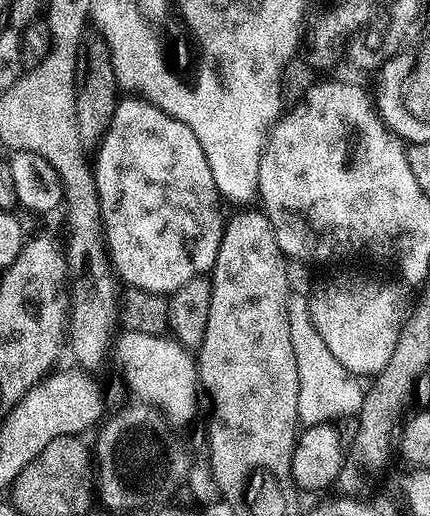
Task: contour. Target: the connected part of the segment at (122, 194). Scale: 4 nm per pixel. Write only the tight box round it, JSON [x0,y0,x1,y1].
[93,97,225,297]

